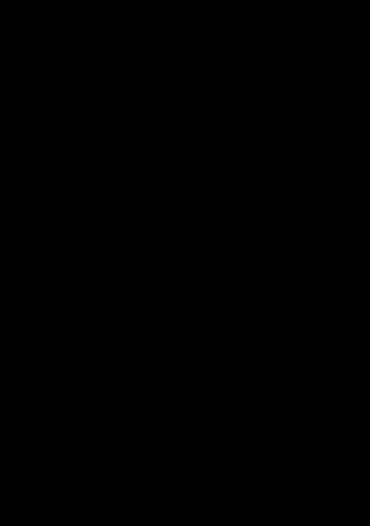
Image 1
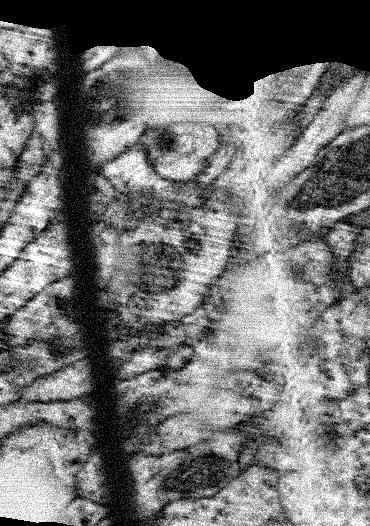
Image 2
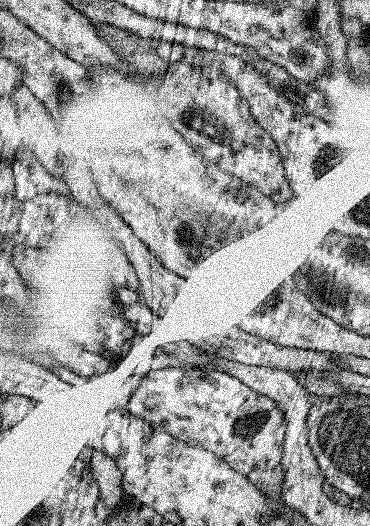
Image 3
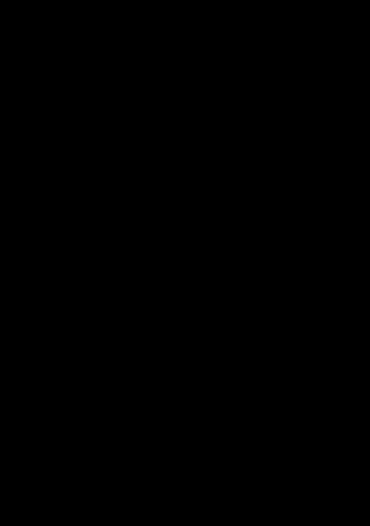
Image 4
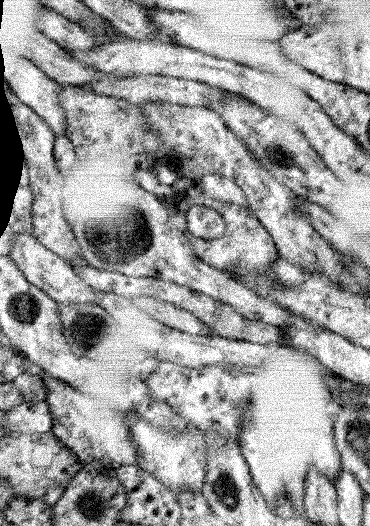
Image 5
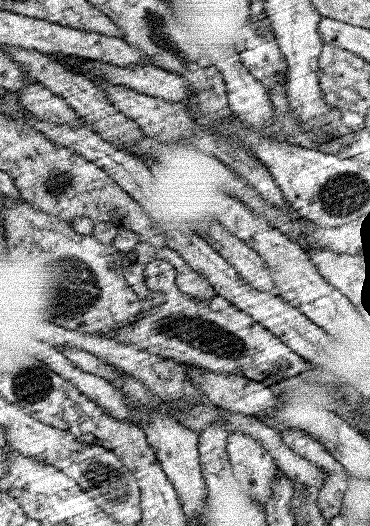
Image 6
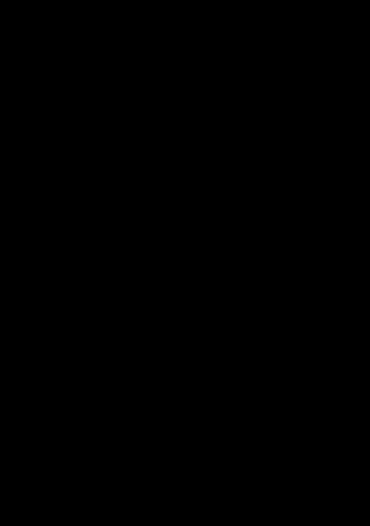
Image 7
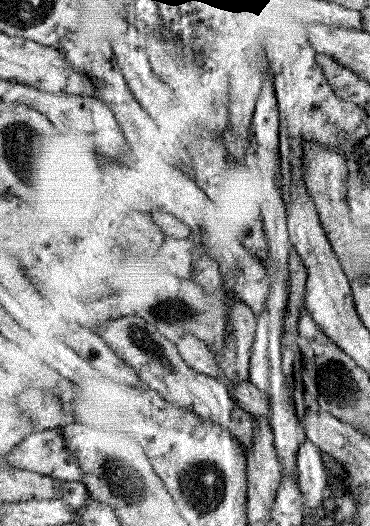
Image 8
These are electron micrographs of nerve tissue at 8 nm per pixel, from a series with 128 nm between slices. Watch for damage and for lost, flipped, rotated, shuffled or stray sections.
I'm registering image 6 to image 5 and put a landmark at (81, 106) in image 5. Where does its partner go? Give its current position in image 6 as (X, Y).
(33, 158)

